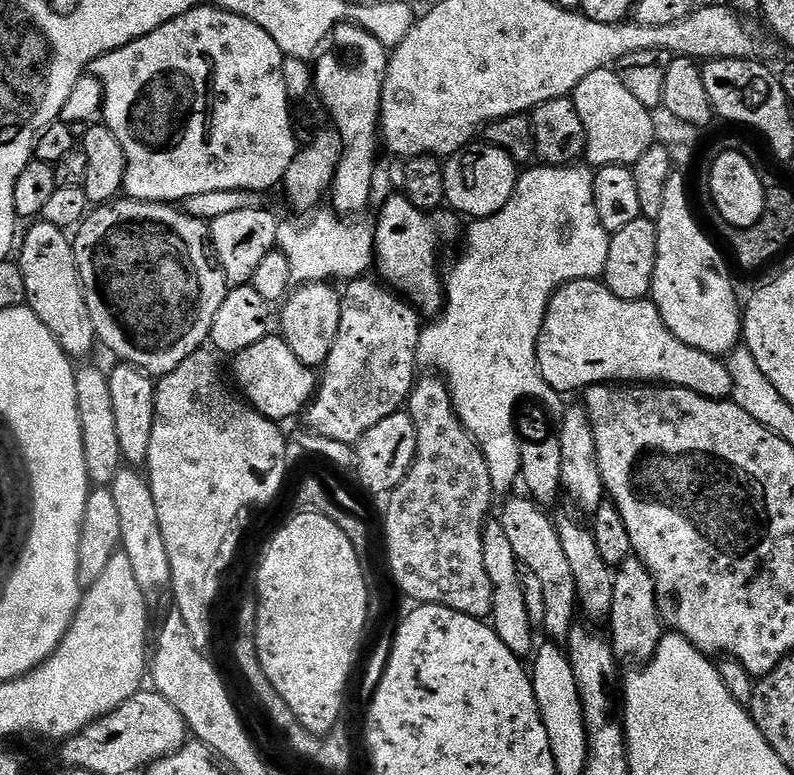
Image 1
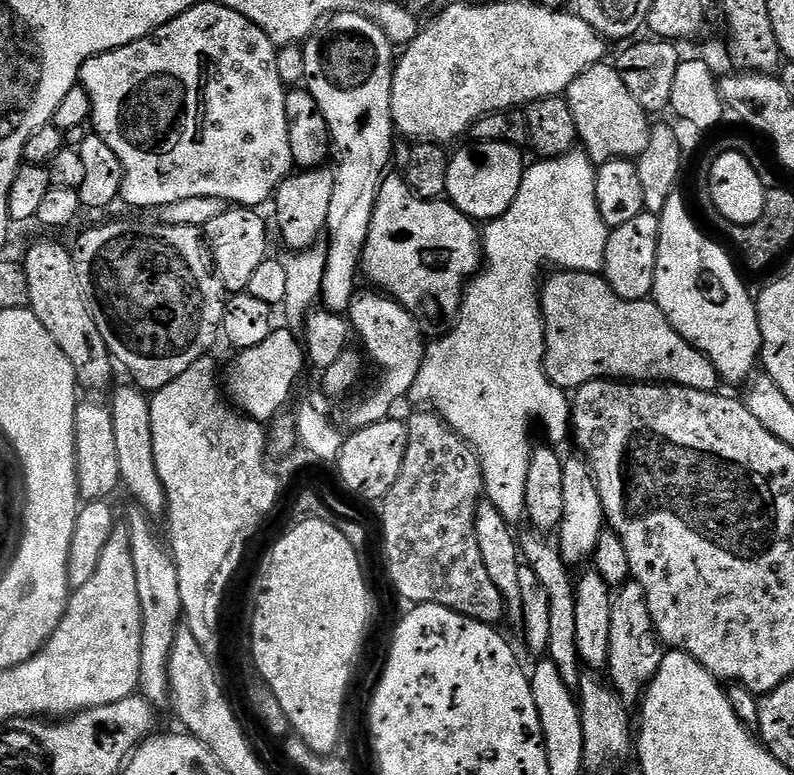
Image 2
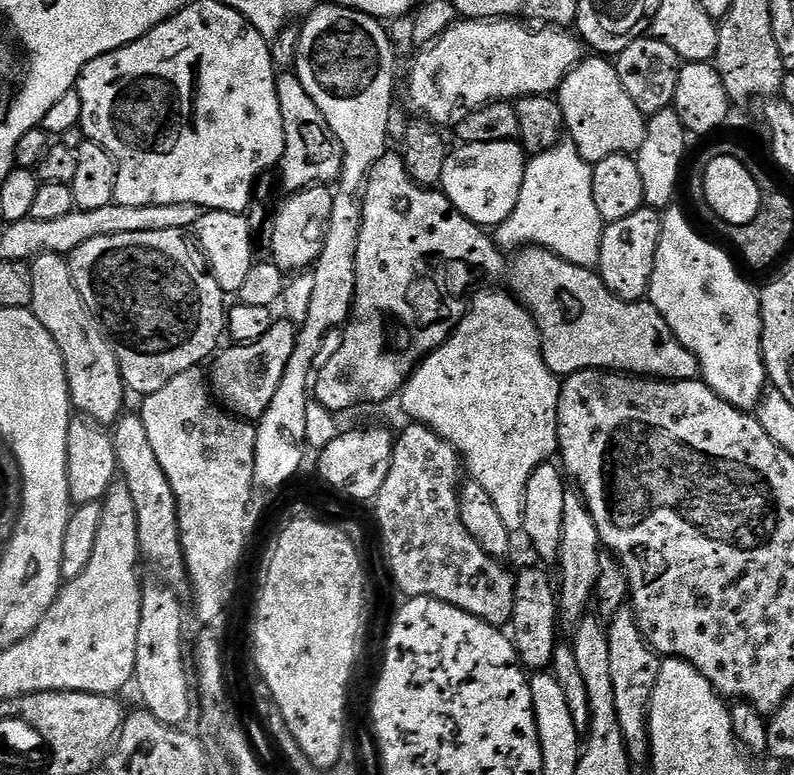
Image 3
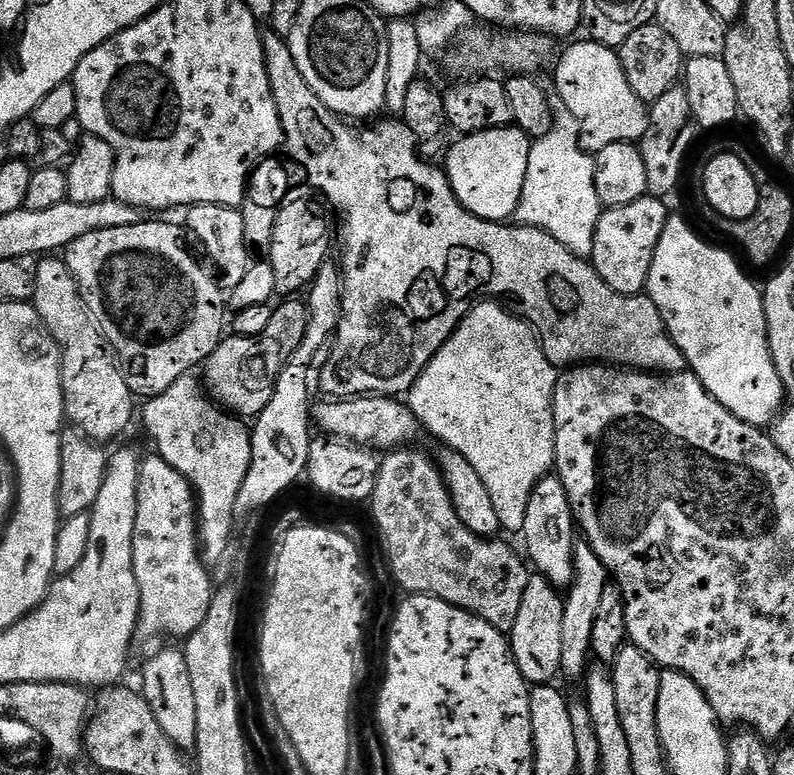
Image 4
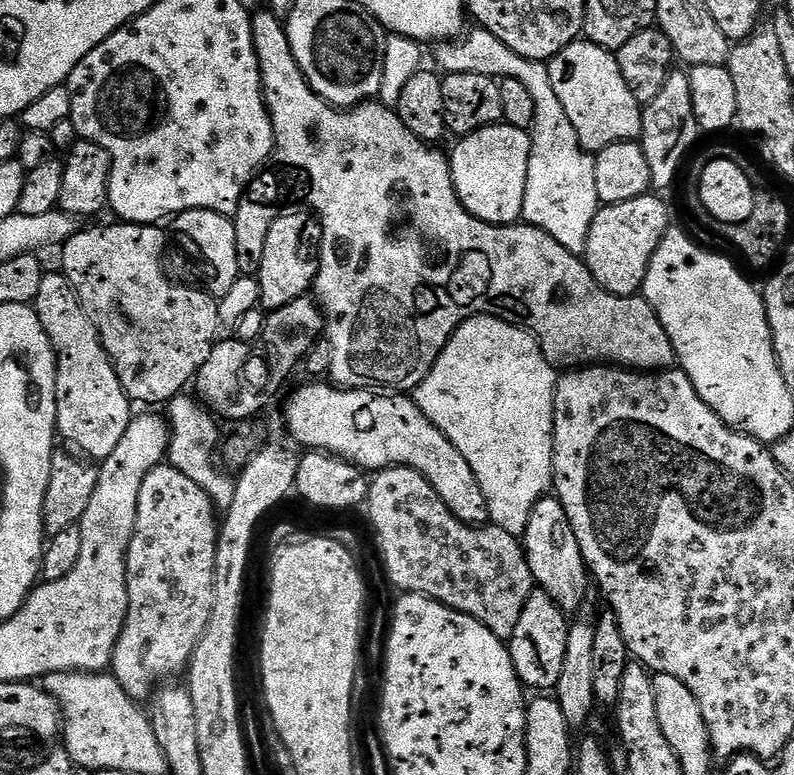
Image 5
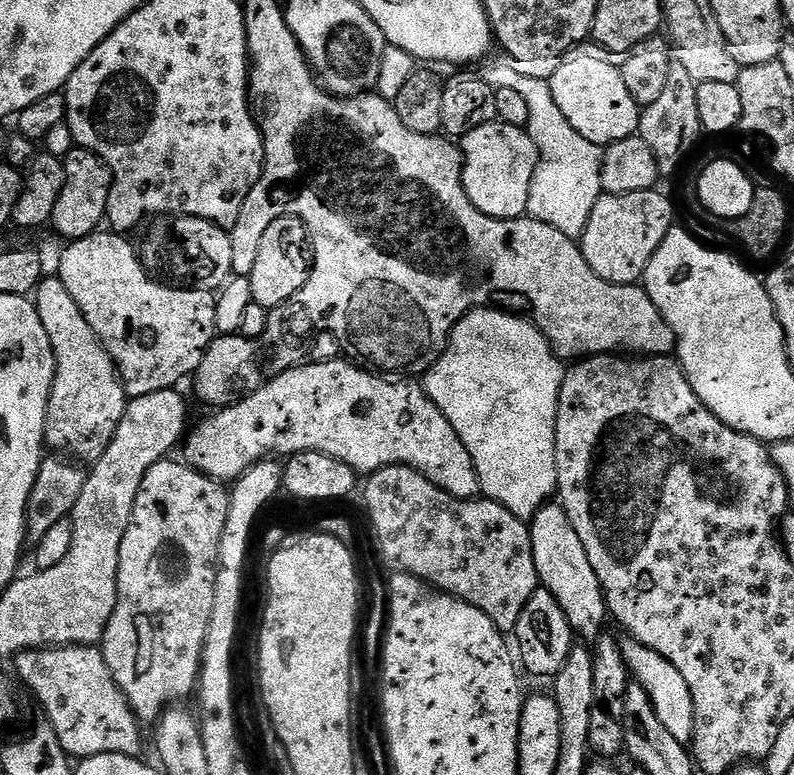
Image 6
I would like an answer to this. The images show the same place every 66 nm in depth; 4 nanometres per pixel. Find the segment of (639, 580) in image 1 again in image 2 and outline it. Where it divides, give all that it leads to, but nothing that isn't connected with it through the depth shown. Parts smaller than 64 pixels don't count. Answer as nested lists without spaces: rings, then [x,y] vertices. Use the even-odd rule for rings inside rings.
[[[634,578],[627,584],[620,585],[612,602],[610,614],[610,654],[606,665],[606,674],[616,692],[620,695],[620,701],[626,706],[639,705],[647,689],[648,683],[655,678],[664,661],[665,649],[662,641],[656,634],[656,627],[652,624],[650,606],[646,602],[646,590]]]

